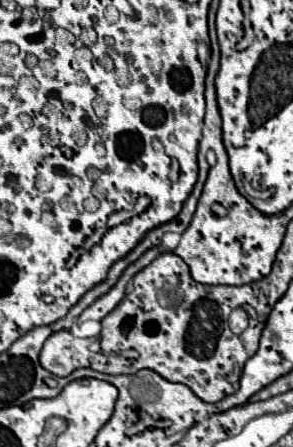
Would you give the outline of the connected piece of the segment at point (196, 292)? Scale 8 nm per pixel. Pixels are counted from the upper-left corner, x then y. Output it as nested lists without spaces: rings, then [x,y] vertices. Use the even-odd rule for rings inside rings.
[[[164,252],[134,276],[134,290],[102,318],[100,354],[76,356],[76,340],[84,338],[58,330],[44,342],[40,364],[56,376],[68,376],[80,366],[104,374],[134,374],[140,368],[152,368],[166,380],[186,384],[204,402],[220,402],[240,386],[244,340],[260,340],[260,336],[256,336],[256,324],[250,324],[240,336],[232,334],[228,316],[234,308],[220,308],[220,300],[208,300],[208,296],[200,300],[200,292],[204,292],[204,284],[192,280],[188,264],[174,252]],[[130,350],[138,356],[130,358]]]

